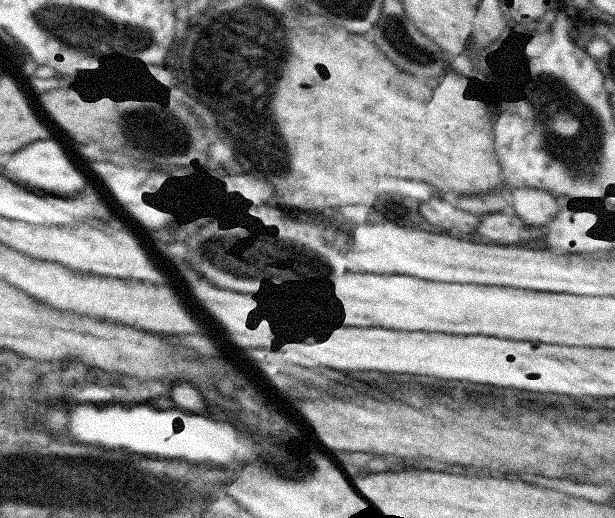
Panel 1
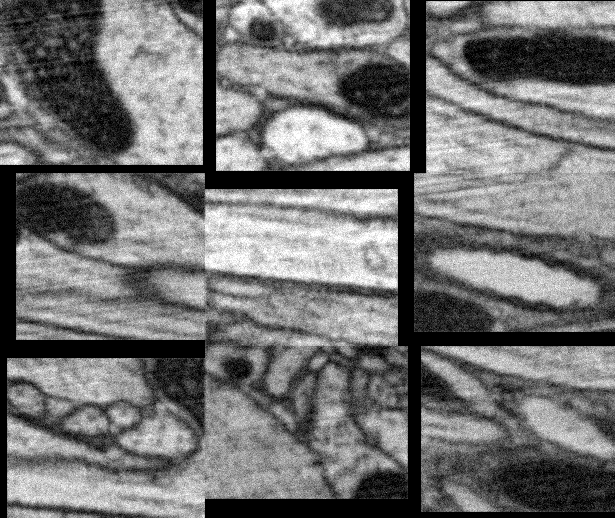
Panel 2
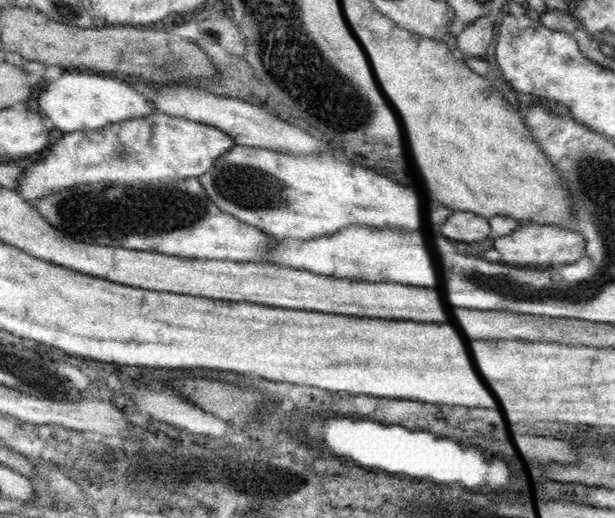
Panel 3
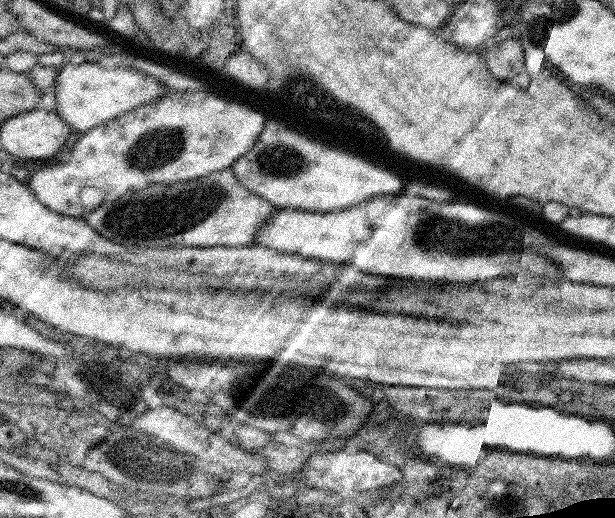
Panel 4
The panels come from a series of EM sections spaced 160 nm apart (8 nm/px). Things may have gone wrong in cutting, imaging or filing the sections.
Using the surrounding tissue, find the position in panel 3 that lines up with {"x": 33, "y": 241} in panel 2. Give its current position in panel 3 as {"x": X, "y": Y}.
{"x": 235, "y": 221}

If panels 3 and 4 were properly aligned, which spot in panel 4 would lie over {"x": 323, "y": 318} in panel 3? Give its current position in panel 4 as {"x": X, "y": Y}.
{"x": 359, "y": 310}

